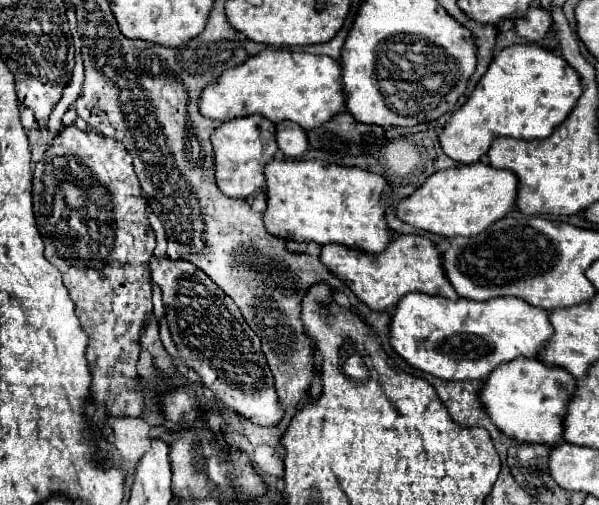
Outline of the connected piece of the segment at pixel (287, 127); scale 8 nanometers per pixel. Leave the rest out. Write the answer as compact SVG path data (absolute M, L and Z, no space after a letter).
M279 122L277 126L277 146L279 150L289 158L299 158L307 150L305 142L305 130L297 126L295 122Z

